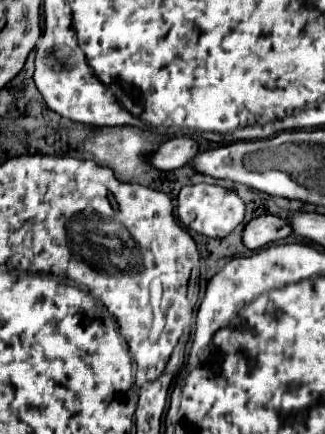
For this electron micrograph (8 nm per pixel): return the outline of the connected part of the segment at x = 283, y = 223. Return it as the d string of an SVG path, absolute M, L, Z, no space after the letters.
M259 216L259 218L253 218L245 226L243 244L251 250L257 250L271 242L289 238L291 234L293 234L293 228L287 220L283 220L279 216Z

